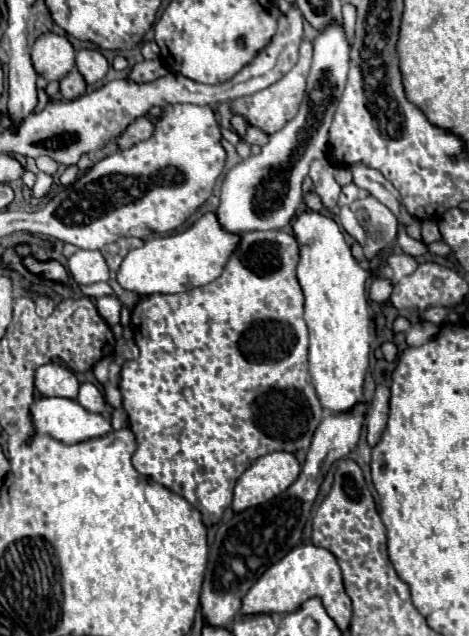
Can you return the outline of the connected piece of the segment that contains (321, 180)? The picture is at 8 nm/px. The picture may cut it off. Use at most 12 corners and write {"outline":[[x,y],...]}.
{"outline":[[326,158],[312,162],[308,176],[324,208],[338,214],[340,184]]}

